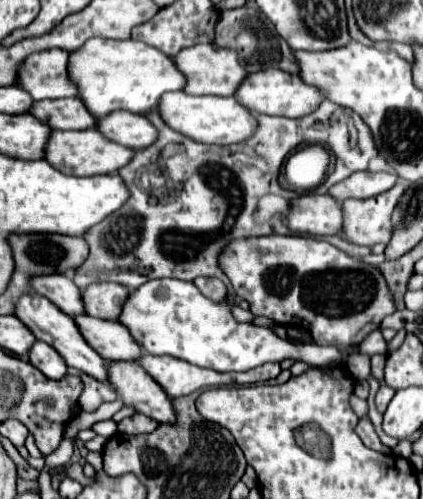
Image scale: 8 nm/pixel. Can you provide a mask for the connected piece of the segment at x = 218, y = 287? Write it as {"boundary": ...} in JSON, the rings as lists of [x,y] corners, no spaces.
{"boundary":[[[198,277],[194,279],[194,285],[206,295],[210,297],[212,301],[222,301],[226,297],[226,287],[220,279],[214,279],[214,277]]]}

